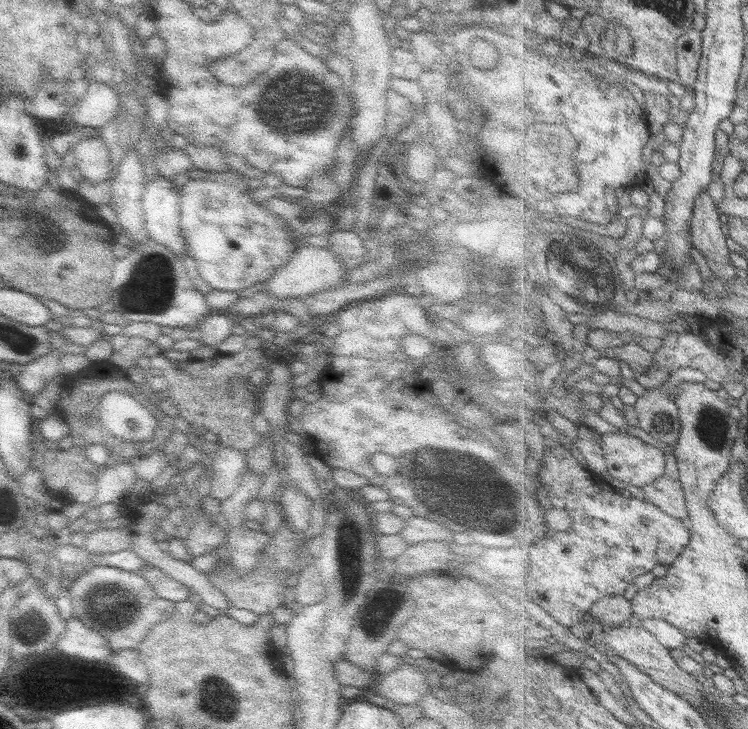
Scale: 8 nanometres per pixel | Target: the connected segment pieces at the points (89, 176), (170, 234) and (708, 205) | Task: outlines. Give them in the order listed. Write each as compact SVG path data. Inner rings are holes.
M101 136L82 138L71 149L76 158L74 172L82 171L90 185L110 180L113 172L110 149Z
M161 174L147 182L143 214L149 238L154 238L179 258L187 260L187 247L181 234L181 190Z
M705 189L705 192L699 197L695 205L695 217L691 225L691 235L695 248L708 260L714 260L718 264L732 265L732 250L728 246L729 236L724 232L724 223L722 223L722 211L716 207L714 198L710 196L710 192Z

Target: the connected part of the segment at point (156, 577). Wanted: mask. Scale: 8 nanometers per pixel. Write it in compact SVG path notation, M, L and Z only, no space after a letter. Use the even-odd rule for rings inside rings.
M147 564L137 572L152 583L153 589L158 596L166 600L171 600L175 603L182 602L183 600L188 600L188 596L192 593L189 587L182 584L178 579L172 578L167 572L158 567Z

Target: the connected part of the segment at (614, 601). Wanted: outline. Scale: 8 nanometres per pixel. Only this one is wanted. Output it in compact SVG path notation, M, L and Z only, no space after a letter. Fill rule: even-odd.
M632 593L604 597L593 607L590 617L607 626L628 624L634 614Z

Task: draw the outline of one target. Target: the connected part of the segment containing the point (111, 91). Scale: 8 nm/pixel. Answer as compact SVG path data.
M90 81L72 118L81 127L101 129L118 115L120 93L106 82Z

